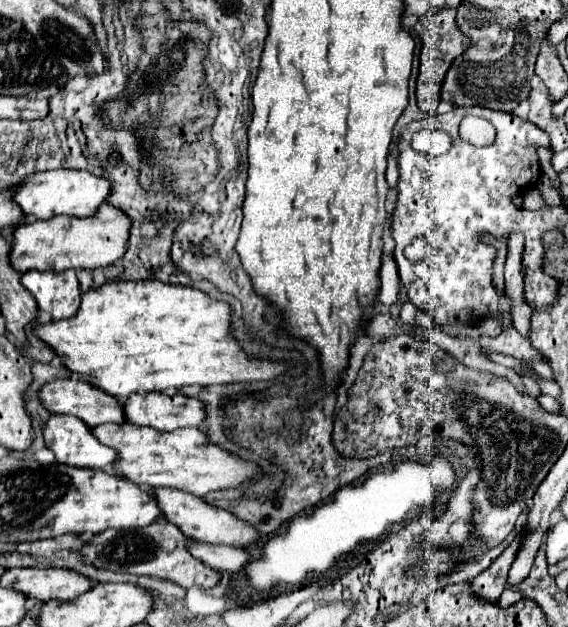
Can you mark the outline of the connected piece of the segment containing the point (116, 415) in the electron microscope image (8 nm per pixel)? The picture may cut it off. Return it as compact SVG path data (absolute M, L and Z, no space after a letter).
M54 380L48 382L42 390L40 390L40 398L44 402L44 408L48 408L54 414L72 414L78 416L80 420L84 420L90 428L96 428L98 424L124 424L124 406L118 402L118 398L112 398L110 394L104 394L104 390L96 390L96 386L92 384L82 384L76 380Z

